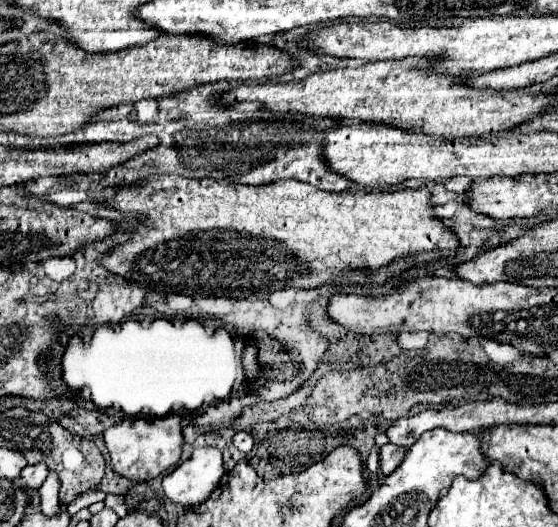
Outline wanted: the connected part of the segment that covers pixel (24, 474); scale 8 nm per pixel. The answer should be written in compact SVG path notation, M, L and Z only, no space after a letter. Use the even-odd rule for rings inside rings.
M37 463L37 465L27 465L23 471L21 471L21 483L27 487L27 489L39 489L47 477L49 469L47 465L43 463Z

